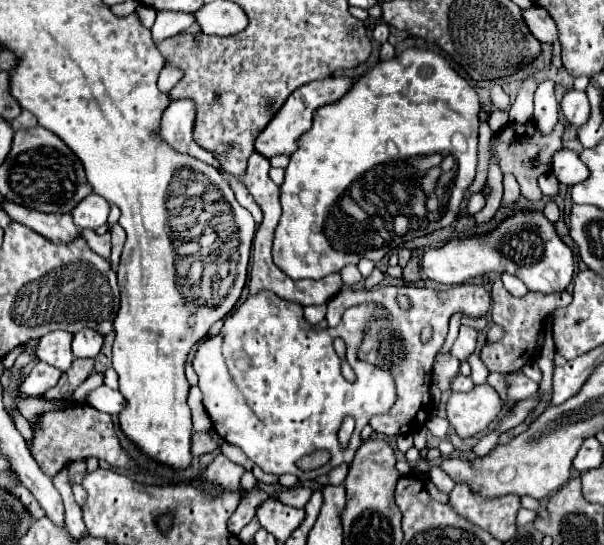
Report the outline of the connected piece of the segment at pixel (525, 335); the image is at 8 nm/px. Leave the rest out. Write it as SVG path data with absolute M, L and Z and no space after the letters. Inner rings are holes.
M500 280L492 284L490 296L492 296L492 310L490 310L492 320L500 324L506 330L506 334L496 344L486 344L480 352L480 358L490 372L500 372L500 374L520 370L522 366L534 362L538 356L538 336L544 326L544 318L550 316L556 308L564 308L572 302L572 296L568 292L558 292L558 294L528 292L522 298L514 298Z

